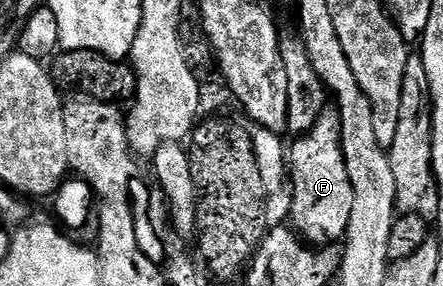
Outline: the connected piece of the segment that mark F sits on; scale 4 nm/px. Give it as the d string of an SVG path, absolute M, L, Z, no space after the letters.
M327 107L320 115L320 119L313 125L309 133L301 134L298 141L288 149L288 177L294 181L294 198L290 201L290 217L293 228L300 234L303 242L314 247L326 247L331 243L338 243L345 238L346 228L352 219L352 183L348 179L348 167L344 163L342 150L342 120L338 118L338 110Z

